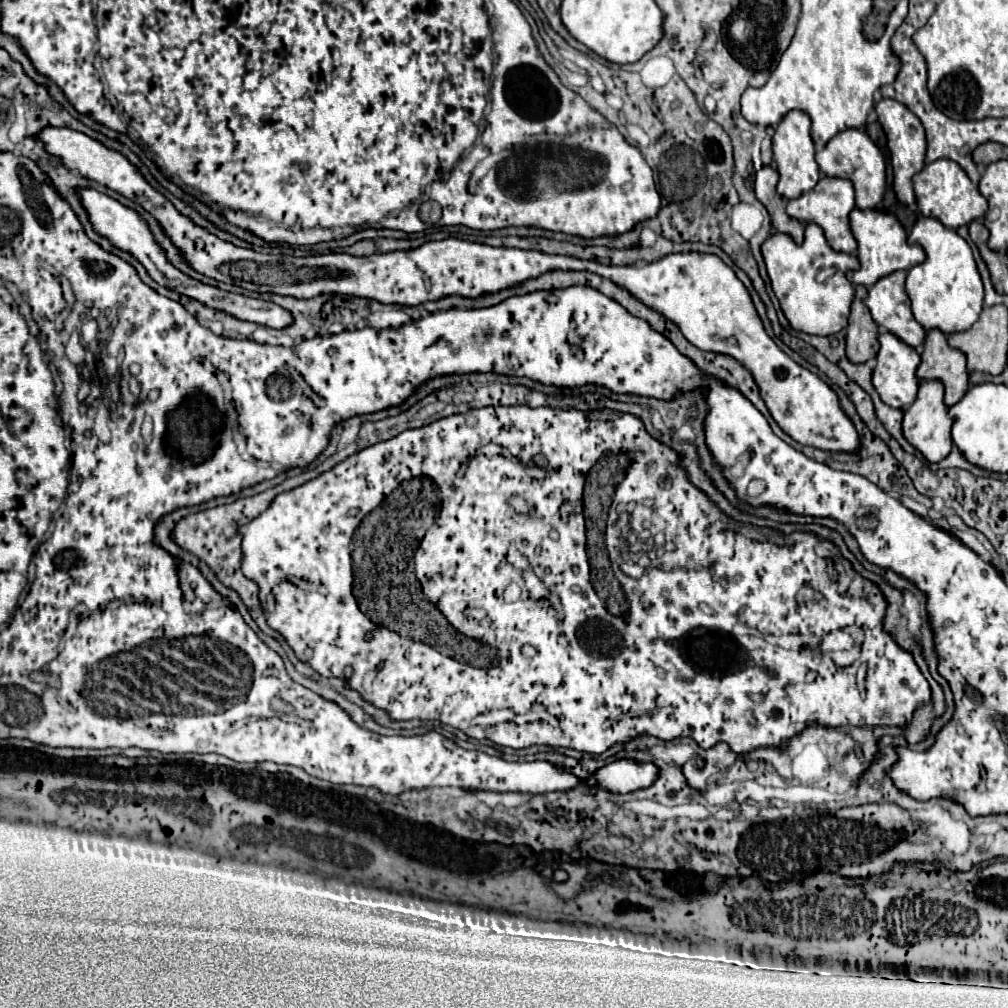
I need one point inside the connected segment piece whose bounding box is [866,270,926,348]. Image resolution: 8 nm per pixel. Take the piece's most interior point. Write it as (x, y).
(890, 306)

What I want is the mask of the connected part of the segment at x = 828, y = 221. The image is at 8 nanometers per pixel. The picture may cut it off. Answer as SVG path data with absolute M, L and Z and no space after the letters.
M824 176L824 178L820 178L820 182L812 190L808 190L802 196L790 200L788 206L786 206L786 212L792 218L800 220L800 222L814 222L814 224L818 224L824 230L826 240L828 240L828 244L834 250L854 254L858 244L856 244L856 238L852 236L850 220L848 220L848 214L850 214L852 208L854 208L854 188L852 188L852 182L844 180L844 178Z

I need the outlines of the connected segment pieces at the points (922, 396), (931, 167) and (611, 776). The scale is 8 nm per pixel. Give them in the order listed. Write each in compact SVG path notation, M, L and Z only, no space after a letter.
M922 380L914 404L904 410L904 420L902 420L904 436L912 446L916 446L924 454L928 462L940 462L950 454L952 448L952 438L950 438L952 418L948 416L948 406L942 402L942 396L944 396L944 386L940 380Z
M942 158L932 164L926 164L916 176L914 176L914 192L916 192L916 204L918 210L924 216L940 220L948 228L958 228L964 224L970 224L972 220L978 220L984 216L988 202L980 194L980 190L970 182L968 174L962 170L960 164Z
M616 760L600 768L590 780L590 786L600 786L610 792L634 792L638 788L646 788L656 780L656 766L654 764L636 764L632 760Z

